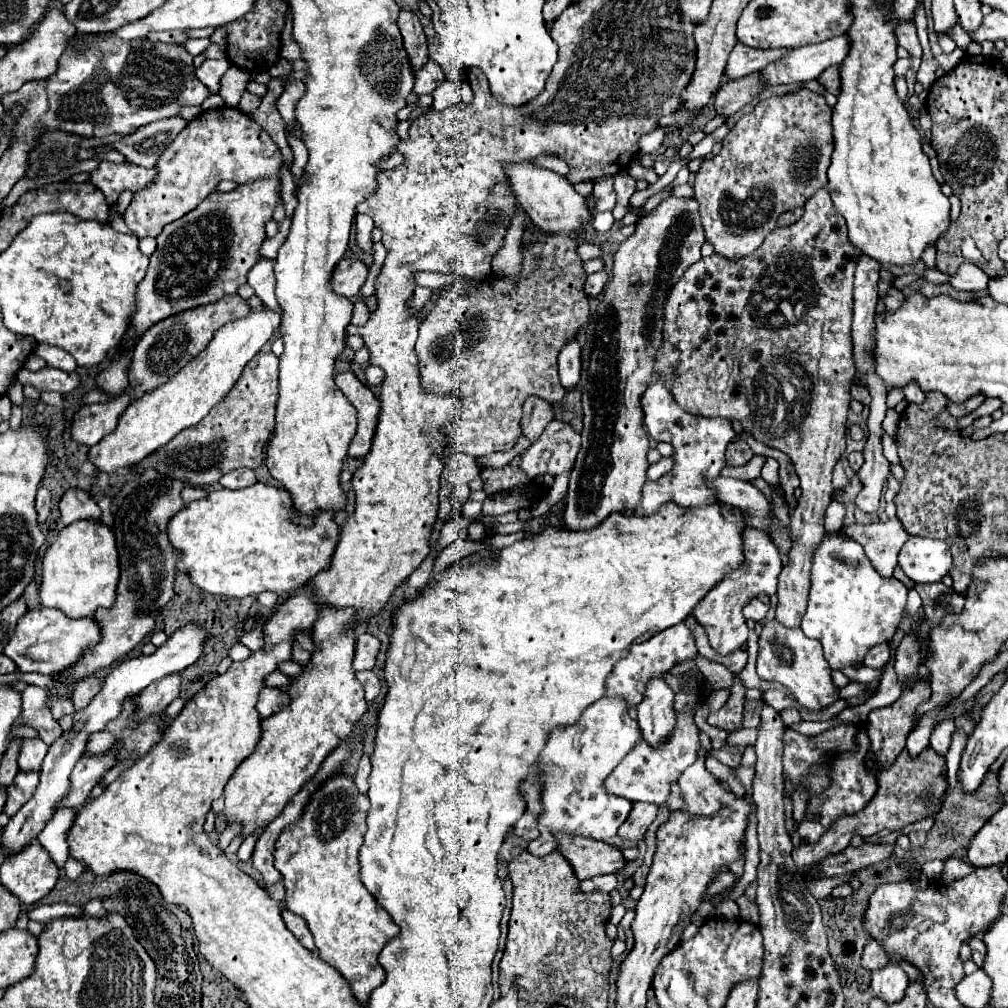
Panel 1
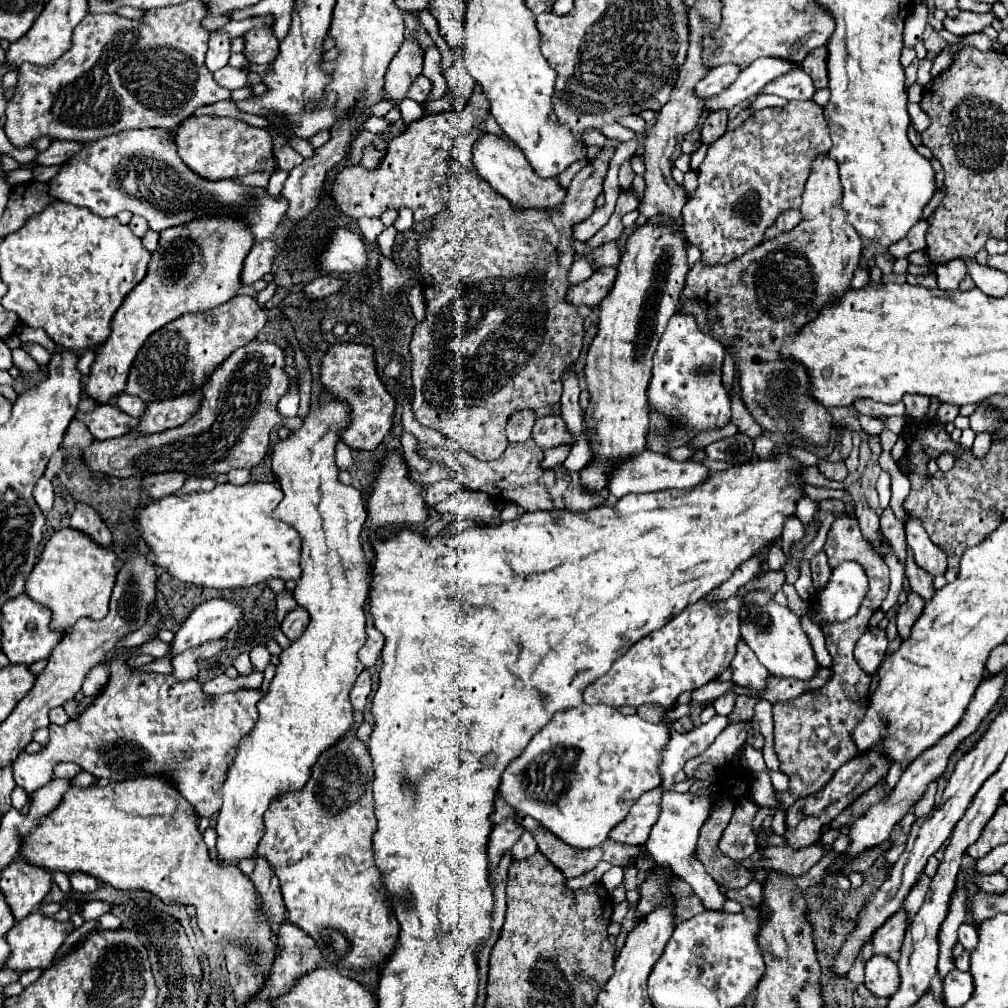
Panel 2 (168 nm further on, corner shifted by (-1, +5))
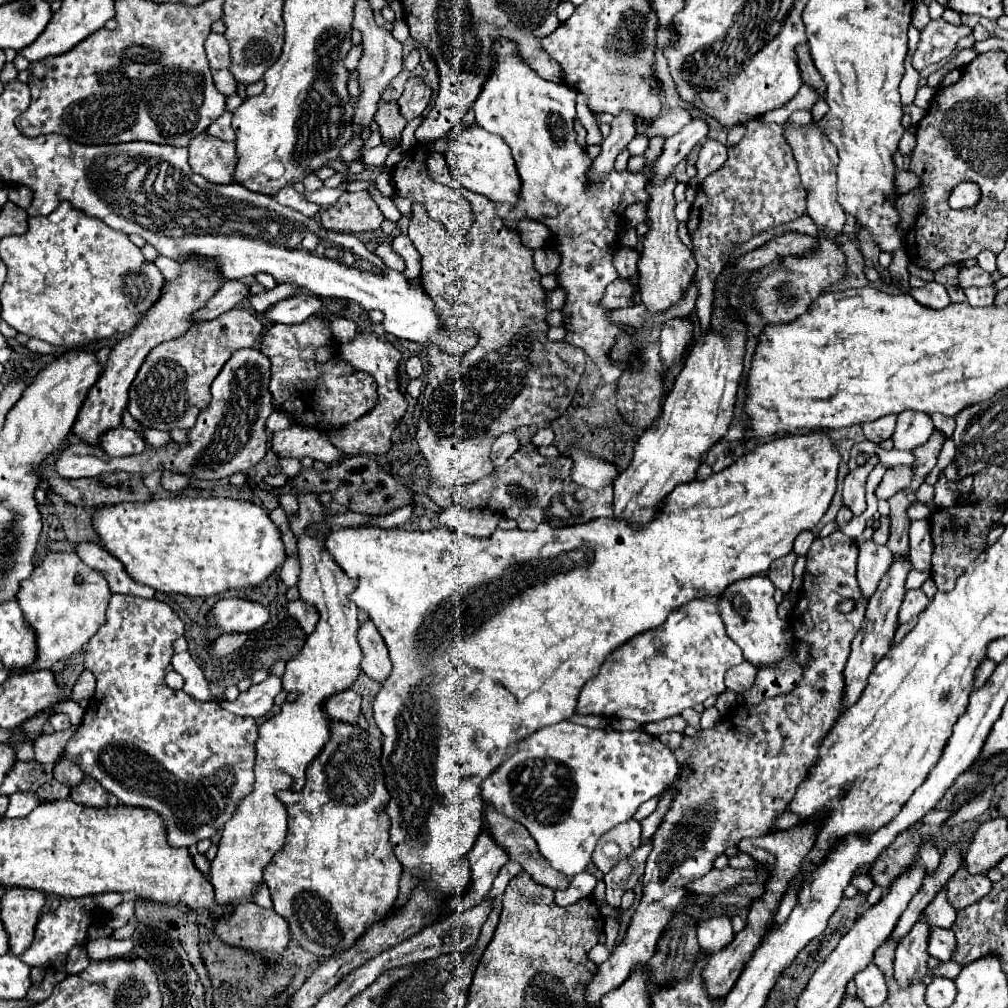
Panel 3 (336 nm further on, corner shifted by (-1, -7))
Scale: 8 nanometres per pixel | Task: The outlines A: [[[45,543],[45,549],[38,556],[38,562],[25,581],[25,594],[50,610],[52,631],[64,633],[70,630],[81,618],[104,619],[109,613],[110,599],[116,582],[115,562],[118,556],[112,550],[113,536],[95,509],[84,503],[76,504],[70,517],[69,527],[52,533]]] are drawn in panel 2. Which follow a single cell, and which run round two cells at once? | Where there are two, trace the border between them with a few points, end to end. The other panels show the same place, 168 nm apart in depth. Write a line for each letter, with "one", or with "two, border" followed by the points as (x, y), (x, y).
A: two, border (69, 527), (86, 534), (97, 544), (111, 548)

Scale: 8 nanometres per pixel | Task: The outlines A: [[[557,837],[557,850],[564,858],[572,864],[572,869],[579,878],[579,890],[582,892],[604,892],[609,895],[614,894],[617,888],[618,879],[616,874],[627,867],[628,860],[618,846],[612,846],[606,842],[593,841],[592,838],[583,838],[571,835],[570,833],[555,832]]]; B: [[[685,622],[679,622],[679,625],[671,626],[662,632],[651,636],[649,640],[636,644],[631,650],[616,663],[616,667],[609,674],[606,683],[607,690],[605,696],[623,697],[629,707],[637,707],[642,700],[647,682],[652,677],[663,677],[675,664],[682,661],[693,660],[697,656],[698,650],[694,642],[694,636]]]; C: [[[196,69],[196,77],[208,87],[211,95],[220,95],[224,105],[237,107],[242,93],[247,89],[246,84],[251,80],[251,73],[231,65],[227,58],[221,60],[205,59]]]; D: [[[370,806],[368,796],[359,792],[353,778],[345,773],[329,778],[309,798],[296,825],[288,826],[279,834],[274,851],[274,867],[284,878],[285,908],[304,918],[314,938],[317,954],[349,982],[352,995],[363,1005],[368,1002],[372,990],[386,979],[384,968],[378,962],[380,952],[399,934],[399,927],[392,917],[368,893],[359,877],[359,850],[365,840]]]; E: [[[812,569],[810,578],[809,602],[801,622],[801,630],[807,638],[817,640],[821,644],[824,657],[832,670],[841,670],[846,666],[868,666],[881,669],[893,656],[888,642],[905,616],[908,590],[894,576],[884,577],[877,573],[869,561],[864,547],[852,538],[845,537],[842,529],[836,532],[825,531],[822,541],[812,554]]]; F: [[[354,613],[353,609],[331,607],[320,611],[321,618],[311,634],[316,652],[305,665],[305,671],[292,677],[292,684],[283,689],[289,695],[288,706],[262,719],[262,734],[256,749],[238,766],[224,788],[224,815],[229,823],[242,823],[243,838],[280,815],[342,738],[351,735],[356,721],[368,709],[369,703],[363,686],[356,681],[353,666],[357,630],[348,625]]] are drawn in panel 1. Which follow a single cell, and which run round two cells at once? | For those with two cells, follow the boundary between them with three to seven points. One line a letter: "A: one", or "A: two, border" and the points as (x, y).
A: two, border (615, 874), (603, 873), (581, 881)
B: one
C: two, border (231, 65), (221, 75), (219, 94)
D: one
E: two, border (887, 643), (883, 641), (874, 645), (864, 655), (864, 665)
F: one

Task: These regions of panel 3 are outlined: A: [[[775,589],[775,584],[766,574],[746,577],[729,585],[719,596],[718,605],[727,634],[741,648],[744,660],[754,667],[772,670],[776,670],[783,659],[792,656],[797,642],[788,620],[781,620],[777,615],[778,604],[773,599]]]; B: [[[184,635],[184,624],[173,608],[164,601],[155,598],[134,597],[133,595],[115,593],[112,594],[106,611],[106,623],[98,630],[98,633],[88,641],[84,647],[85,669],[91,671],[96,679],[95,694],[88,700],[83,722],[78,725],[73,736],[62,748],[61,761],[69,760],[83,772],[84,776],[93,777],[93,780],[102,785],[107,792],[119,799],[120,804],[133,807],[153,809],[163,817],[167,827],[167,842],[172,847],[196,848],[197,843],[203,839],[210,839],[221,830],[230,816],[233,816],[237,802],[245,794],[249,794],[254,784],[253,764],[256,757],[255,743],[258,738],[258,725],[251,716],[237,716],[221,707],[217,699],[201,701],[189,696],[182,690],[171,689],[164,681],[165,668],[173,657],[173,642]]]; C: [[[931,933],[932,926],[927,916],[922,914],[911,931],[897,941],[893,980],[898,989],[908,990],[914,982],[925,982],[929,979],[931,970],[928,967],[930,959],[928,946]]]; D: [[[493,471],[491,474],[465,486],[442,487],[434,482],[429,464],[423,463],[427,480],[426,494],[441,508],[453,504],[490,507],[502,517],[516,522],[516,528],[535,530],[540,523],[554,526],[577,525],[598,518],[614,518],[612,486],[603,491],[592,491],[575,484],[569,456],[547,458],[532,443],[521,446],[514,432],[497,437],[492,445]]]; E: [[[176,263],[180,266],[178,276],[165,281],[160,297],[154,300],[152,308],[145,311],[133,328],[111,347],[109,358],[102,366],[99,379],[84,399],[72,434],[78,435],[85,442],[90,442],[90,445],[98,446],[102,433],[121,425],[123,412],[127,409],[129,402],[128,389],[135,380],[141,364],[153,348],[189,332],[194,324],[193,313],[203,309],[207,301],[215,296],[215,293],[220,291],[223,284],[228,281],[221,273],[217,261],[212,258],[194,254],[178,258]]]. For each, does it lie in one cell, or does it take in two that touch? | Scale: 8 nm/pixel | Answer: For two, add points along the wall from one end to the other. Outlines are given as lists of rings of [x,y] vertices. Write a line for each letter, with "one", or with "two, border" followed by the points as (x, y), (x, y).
A: one
B: one
C: one
D: two, border (521, 447), (502, 464), (494, 468)
E: one

